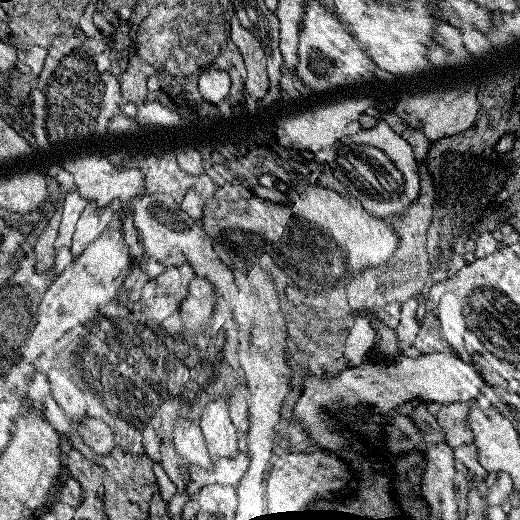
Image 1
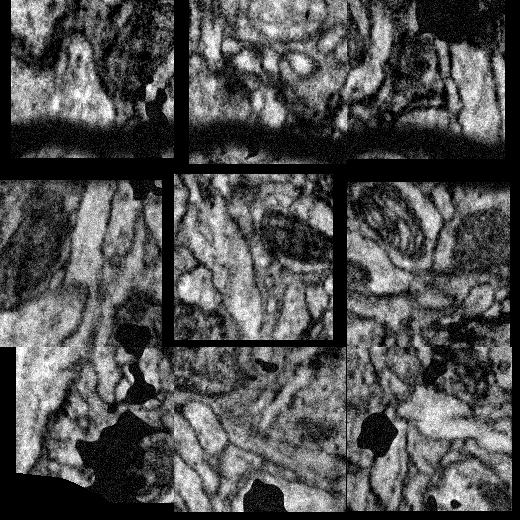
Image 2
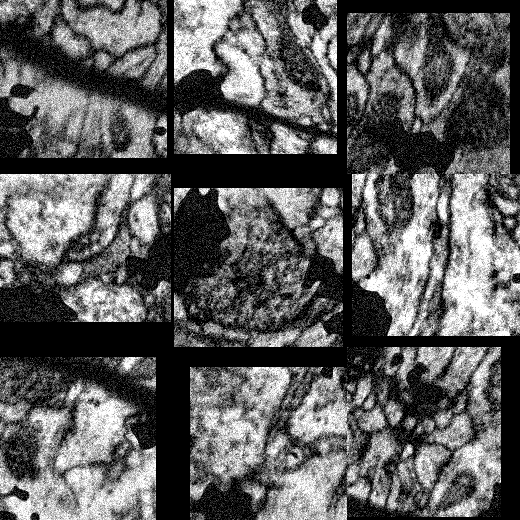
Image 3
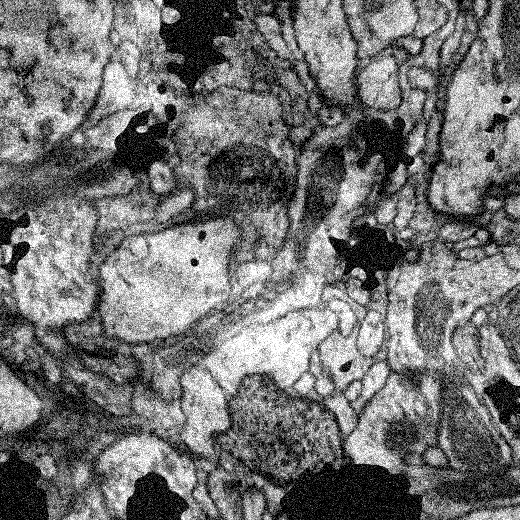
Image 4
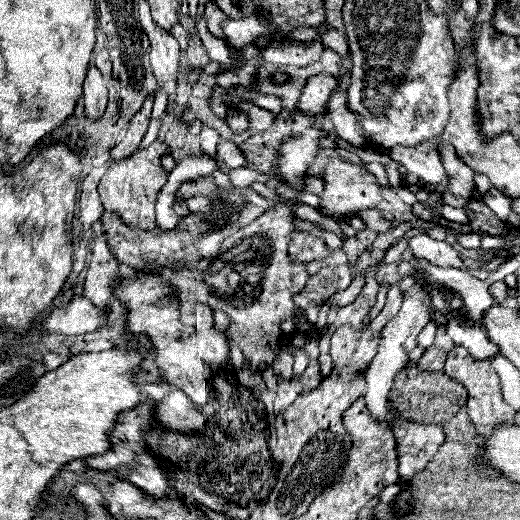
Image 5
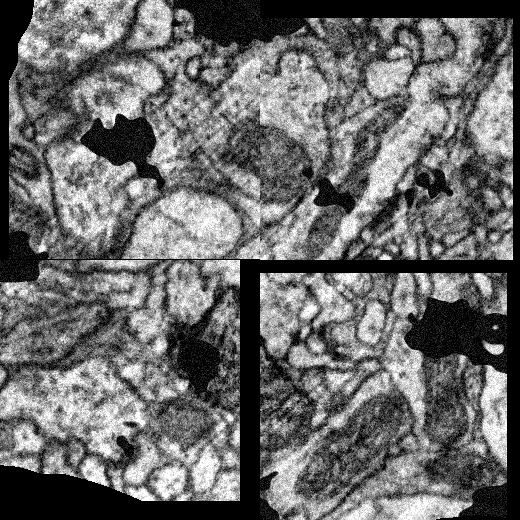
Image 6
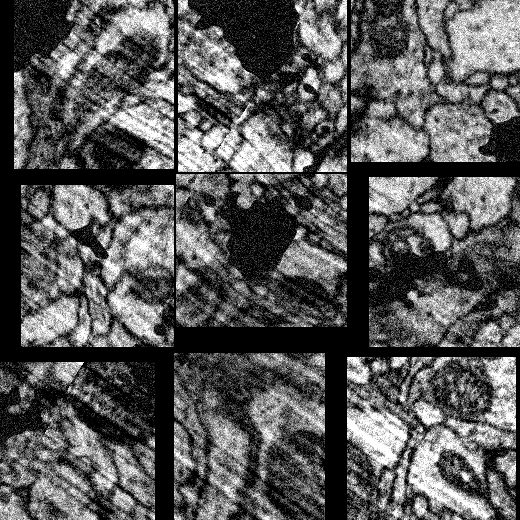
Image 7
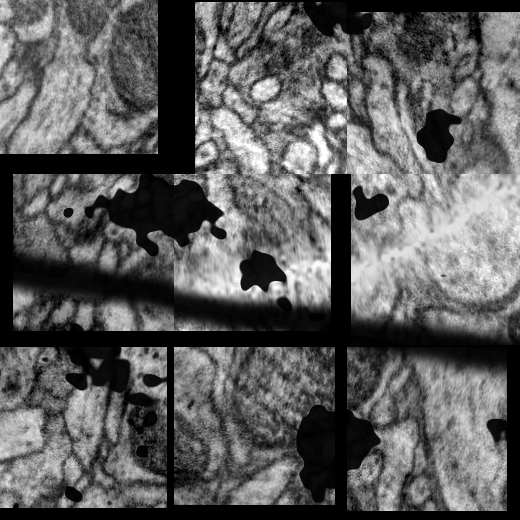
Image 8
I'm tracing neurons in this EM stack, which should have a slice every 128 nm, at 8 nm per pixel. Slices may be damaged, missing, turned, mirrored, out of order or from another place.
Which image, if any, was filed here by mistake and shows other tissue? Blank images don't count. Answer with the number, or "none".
none

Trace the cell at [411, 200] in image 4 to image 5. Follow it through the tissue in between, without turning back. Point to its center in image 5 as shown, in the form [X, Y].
[347, 123]

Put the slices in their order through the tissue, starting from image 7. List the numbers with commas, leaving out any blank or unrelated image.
7, 1, 2, 8, 5, 3, 6, 4

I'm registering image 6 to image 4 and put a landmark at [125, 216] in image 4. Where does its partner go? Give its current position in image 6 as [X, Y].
[164, 157]

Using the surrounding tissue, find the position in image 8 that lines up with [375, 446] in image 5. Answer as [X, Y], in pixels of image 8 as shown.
[99, 418]

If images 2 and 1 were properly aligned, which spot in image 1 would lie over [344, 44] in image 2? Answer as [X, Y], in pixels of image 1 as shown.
[242, 52]

